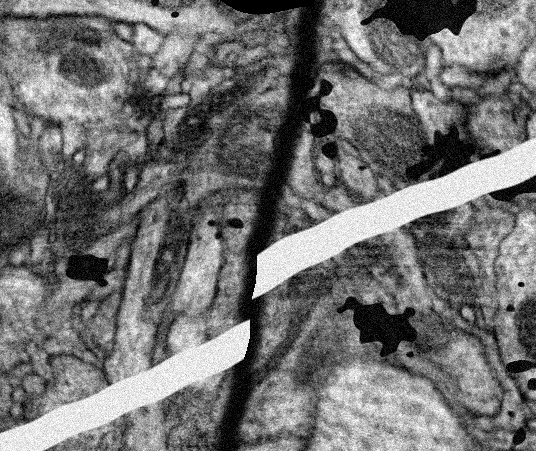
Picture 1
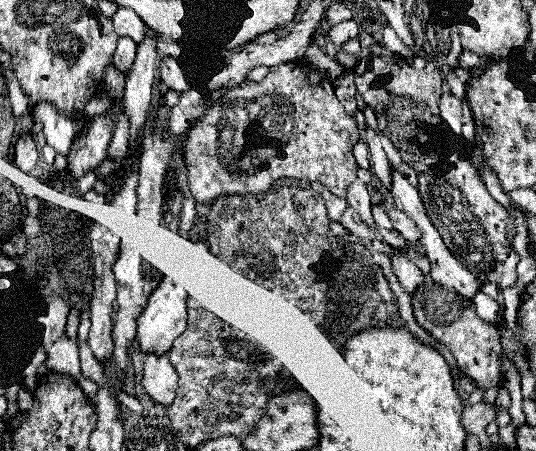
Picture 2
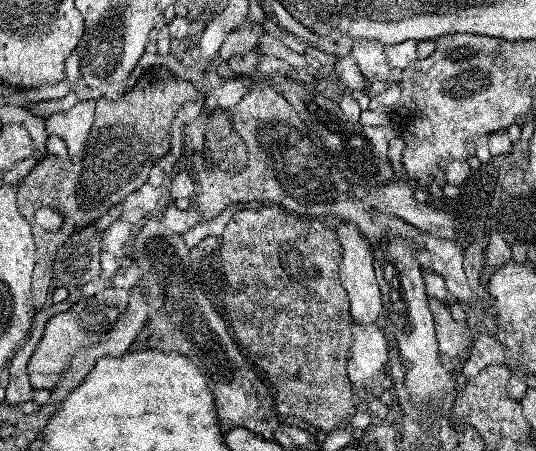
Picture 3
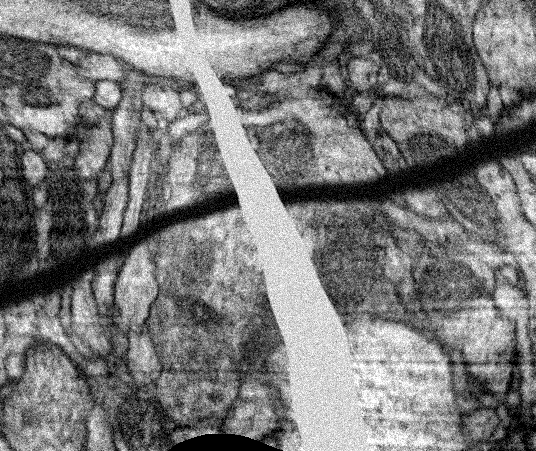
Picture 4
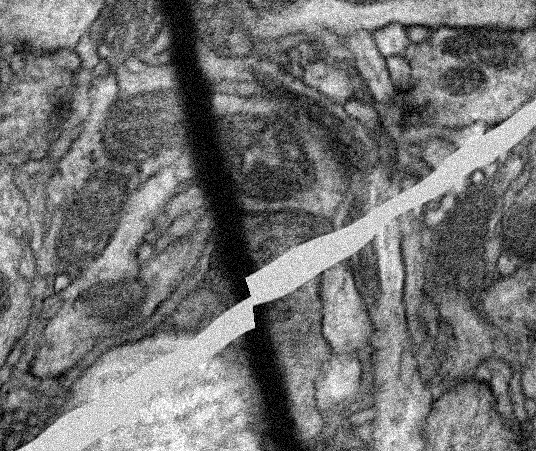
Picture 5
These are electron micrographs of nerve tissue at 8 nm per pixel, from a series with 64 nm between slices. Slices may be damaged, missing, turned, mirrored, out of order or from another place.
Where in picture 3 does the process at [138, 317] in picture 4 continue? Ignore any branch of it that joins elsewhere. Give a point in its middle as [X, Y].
[357, 270]

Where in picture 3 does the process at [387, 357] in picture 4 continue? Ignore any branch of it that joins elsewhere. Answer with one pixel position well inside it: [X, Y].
[141, 431]

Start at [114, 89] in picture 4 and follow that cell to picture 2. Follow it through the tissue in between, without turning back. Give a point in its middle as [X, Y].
[123, 56]

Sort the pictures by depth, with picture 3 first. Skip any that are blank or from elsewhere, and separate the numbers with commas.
3, 1, 5, 2, 4

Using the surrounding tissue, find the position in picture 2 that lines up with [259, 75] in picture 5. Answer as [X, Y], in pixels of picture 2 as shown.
[248, 65]

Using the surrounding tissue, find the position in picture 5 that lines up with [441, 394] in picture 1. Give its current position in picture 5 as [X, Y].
[90, 360]

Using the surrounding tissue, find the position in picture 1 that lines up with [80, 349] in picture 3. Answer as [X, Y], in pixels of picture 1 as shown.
[449, 370]

